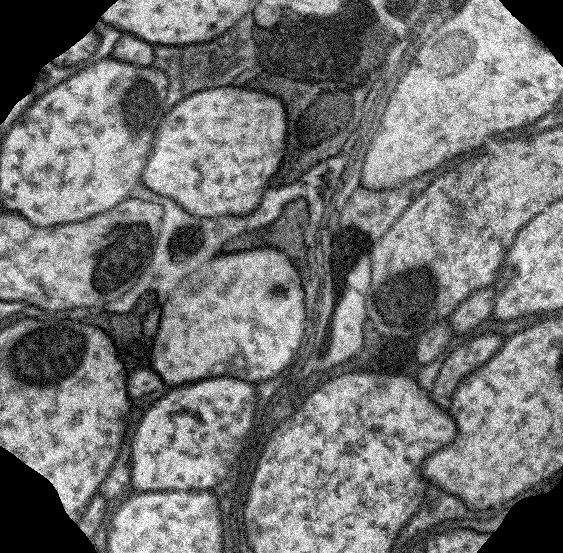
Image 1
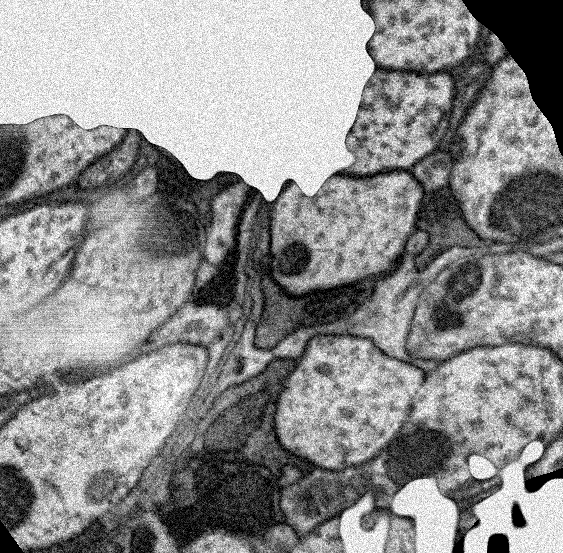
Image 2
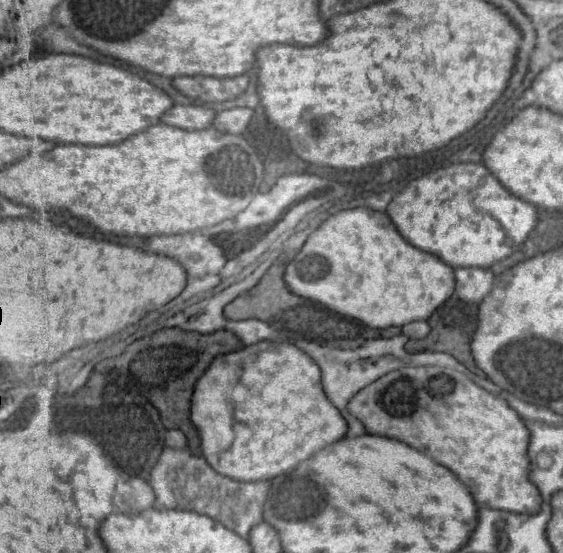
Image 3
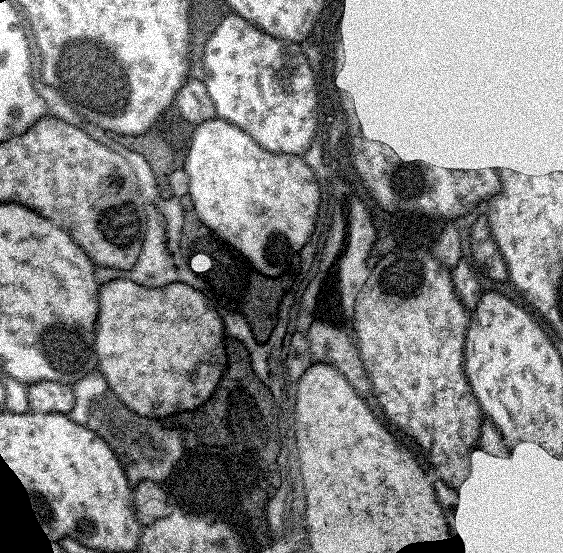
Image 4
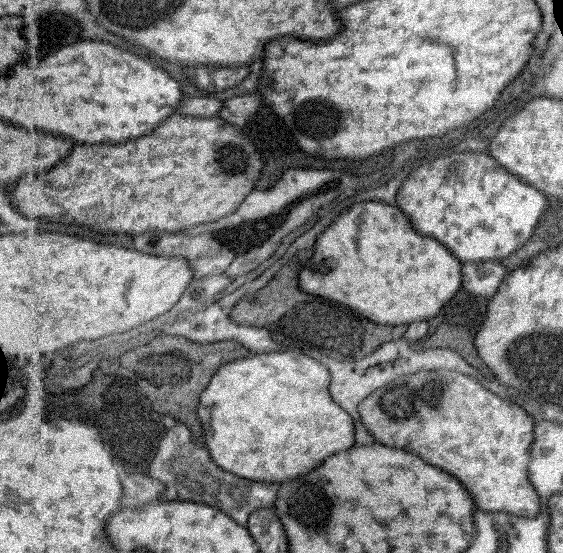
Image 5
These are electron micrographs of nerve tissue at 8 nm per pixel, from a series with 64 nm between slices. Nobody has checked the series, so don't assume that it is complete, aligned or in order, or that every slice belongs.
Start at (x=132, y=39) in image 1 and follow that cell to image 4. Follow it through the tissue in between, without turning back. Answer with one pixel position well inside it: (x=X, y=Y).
(x=46, y=397)

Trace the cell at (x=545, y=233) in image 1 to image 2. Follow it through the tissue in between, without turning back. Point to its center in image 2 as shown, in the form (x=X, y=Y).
(x=0, y=273)

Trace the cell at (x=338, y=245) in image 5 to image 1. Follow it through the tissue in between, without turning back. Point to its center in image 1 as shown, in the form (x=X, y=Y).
(x=239, y=315)

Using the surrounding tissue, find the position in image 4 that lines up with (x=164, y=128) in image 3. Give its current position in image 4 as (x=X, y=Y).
(x=463, y=321)

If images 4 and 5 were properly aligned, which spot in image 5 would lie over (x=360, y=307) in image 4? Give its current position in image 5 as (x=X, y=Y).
(x=221, y=212)

